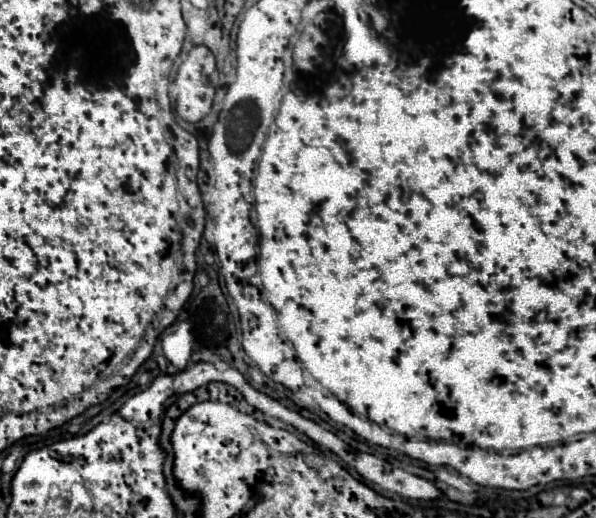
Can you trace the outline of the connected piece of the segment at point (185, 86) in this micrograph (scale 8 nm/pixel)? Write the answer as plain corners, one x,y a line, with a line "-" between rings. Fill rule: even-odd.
194,46
186,60
178,68
176,76
176,112
182,120
198,122
202,120
214,98
214,86
210,84
210,74
216,68
216,60
206,46

